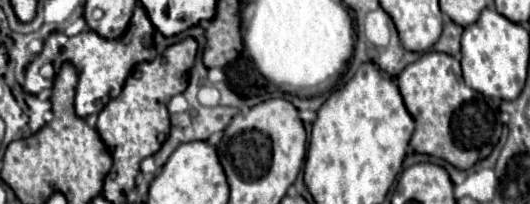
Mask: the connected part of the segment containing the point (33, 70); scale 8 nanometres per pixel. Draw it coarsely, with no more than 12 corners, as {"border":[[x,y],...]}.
{"border":[[42,59],[26,67],[24,91],[40,93],[50,89],[54,79],[40,75]]}

